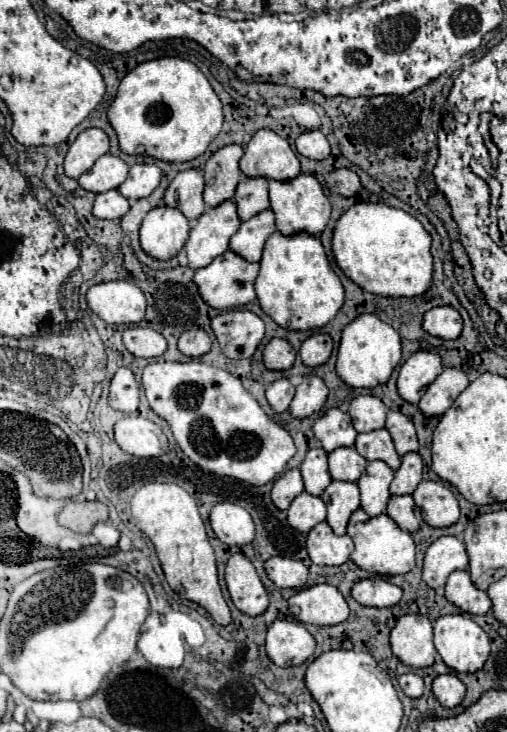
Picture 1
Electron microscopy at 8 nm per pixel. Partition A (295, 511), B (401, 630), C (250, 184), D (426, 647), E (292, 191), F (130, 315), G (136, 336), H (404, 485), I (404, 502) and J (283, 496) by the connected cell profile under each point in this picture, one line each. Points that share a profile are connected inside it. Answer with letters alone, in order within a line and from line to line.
A
B D
C
E
F
G
H
I
J

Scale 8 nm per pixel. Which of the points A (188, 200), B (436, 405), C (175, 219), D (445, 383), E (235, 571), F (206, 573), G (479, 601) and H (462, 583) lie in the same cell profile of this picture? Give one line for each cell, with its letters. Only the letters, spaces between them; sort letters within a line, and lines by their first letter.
A
B D
C
E
F
G H

